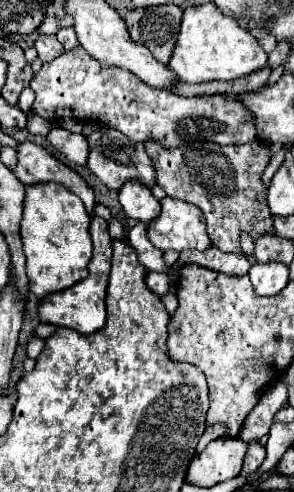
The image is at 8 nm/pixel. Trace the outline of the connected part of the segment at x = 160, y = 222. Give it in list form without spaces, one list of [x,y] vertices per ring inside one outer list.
[[[162,198],[162,212],[148,224],[148,238],[160,250],[206,250],[212,246],[198,206],[178,198]]]

